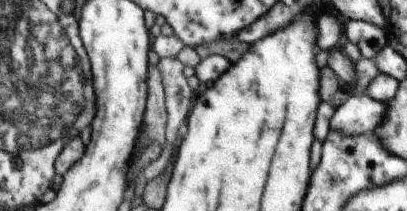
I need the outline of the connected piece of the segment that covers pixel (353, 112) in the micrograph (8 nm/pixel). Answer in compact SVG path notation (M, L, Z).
M366 93L348 95L330 119L329 129L357 137L357 135L373 136L378 124L387 113L387 104L373 101Z

